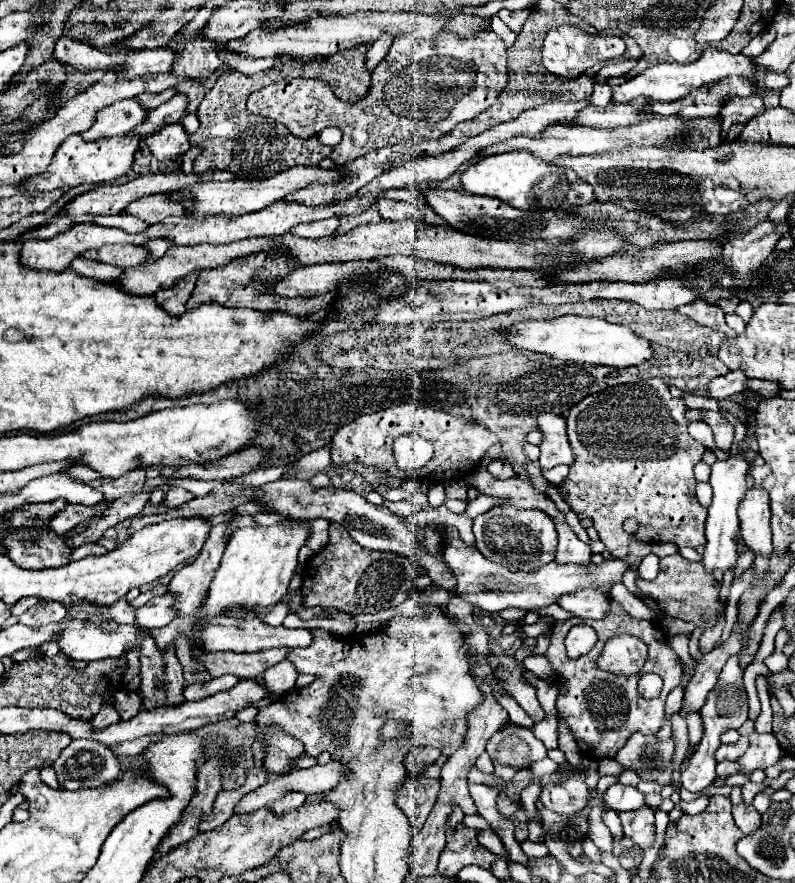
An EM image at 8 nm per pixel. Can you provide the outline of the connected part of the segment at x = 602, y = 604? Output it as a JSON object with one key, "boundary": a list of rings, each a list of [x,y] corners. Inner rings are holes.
{"boundary":[[[580,588],[578,592],[572,594],[564,594],[556,598],[556,604],[560,608],[564,608],[566,612],[578,616],[578,618],[604,618],[604,614],[608,612],[608,600],[606,594],[602,594],[600,590],[594,588]]]}

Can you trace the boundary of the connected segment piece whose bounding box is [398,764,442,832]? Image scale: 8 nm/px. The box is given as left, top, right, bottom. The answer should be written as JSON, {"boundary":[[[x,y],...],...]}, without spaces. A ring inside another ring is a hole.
{"boundary":[[[432,764],[424,770],[424,774],[418,778],[418,784],[412,790],[412,782],[406,782],[400,790],[400,808],[406,812],[412,830],[420,830],[434,808],[440,792],[440,764]]]}

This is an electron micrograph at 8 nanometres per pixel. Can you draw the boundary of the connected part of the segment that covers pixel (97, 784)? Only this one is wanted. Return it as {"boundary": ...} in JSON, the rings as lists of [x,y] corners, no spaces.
{"boundary":[[[74,740],[52,768],[64,790],[102,788],[120,774],[116,754],[96,740]]]}

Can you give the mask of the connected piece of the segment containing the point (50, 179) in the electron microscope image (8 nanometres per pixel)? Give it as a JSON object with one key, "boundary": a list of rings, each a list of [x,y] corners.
{"boundary":[[[82,134],[68,136],[60,150],[54,154],[50,166],[40,174],[40,178],[32,178],[24,182],[26,190],[56,190],[56,188],[74,188],[78,184],[102,184],[110,182],[118,176],[124,176],[134,162],[134,154],[140,150],[142,136],[140,134],[120,134],[112,138],[98,138],[98,140],[84,140]]]}

